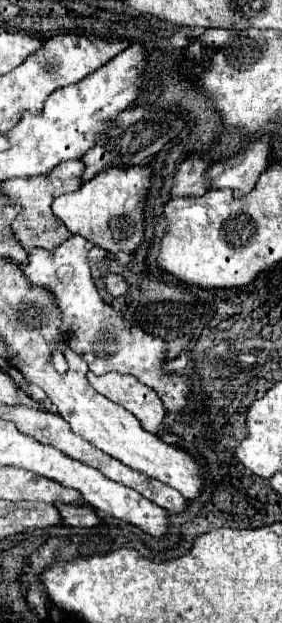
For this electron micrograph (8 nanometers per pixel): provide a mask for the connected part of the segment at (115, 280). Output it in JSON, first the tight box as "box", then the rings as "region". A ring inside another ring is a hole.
{"box":[104,272,130,298],"region":[[[114,272],[106,274],[104,284],[106,284],[106,292],[114,298],[120,298],[120,296],[128,294],[128,290],[130,290],[130,284],[120,274],[114,274]]]}

